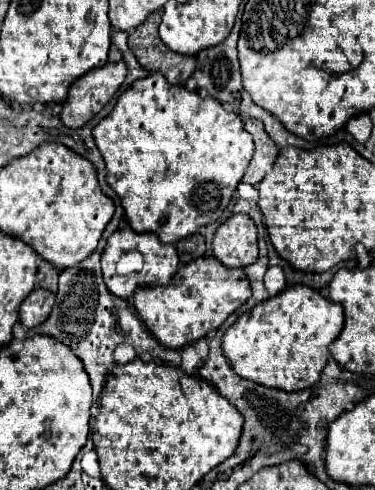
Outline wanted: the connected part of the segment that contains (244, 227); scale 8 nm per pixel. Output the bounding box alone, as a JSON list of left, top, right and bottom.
[213,214,257,268]

